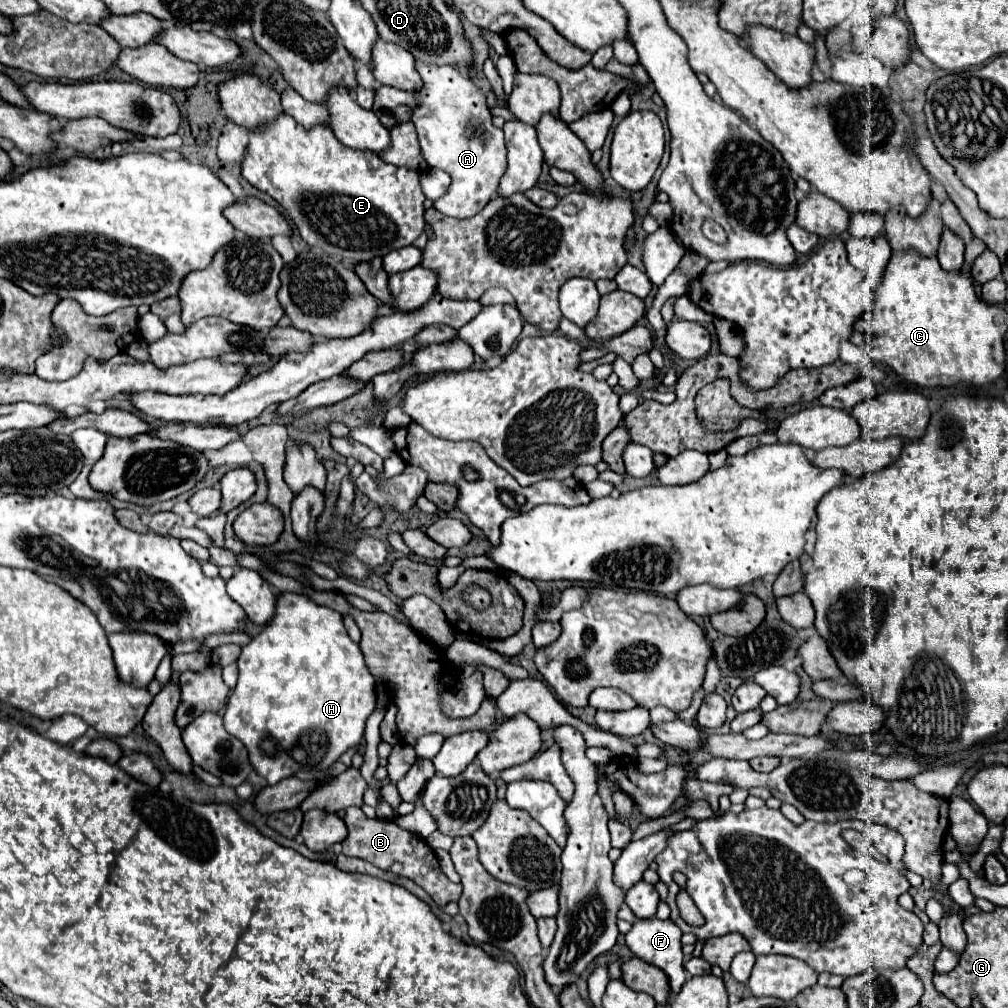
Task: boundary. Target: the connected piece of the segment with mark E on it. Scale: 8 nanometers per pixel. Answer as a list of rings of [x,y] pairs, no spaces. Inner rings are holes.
[[[281,113],[265,129],[249,131],[249,147],[241,173],[253,187],[273,197],[285,209],[285,213],[289,213],[289,219],[309,245],[321,247],[331,255],[371,261],[375,257],[385,257],[389,251],[411,245],[423,233],[425,195],[419,185],[419,173],[405,167],[387,165],[375,153],[347,149],[333,137],[331,129],[323,125],[305,129],[303,125],[295,123],[293,117]]]

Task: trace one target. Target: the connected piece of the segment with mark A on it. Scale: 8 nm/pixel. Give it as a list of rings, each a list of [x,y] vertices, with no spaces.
[[[417,61],[423,77],[423,91],[417,95],[419,107],[411,121],[417,127],[421,153],[431,167],[439,167],[451,175],[449,191],[435,201],[435,209],[449,217],[465,219],[477,215],[497,193],[499,181],[507,171],[507,149],[503,129],[491,123],[485,95],[471,77],[449,65],[427,65]]]

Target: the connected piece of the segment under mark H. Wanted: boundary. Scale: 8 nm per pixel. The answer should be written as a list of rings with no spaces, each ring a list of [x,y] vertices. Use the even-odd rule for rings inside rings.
[[[283,593],[279,595],[277,599],[277,609],[275,609],[275,617],[271,619],[271,623],[251,639],[251,643],[247,643],[245,647],[241,647],[241,655],[237,659],[237,665],[239,665],[239,681],[237,681],[237,687],[233,689],[229,701],[227,701],[227,707],[225,707],[225,729],[237,737],[239,741],[243,741],[243,745],[247,747],[247,757],[255,769],[255,773],[259,777],[263,777],[269,785],[275,785],[279,783],[281,779],[287,779],[287,777],[293,777],[299,773],[299,767],[303,773],[319,773],[319,771],[325,771],[327,767],[331,767],[345,751],[353,749],[353,747],[359,747],[361,741],[363,741],[363,733],[365,733],[365,723],[367,723],[367,717],[375,711],[375,677],[369,673],[365,661],[363,661],[363,653],[359,649],[357,643],[353,643],[343,627],[343,617],[333,611],[333,609],[327,609],[327,607],[321,607],[317,603],[313,603],[309,597],[305,595],[299,595],[299,593]]]

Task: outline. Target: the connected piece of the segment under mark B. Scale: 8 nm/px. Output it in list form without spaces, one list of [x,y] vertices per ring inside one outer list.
[[[347,807],[343,821],[349,829],[347,839],[341,843],[343,845],[343,855],[365,859],[365,861],[373,863],[379,869],[385,869],[385,871],[397,873],[401,877],[413,879],[417,885],[421,885],[431,895],[431,899],[437,905],[445,905],[449,901],[459,901],[461,885],[451,883],[447,879],[447,875],[441,871],[439,861],[437,861],[433,849],[427,845],[427,841],[423,841],[421,837],[413,835],[407,829],[397,827],[391,821],[369,819],[369,817],[365,817],[365,813],[359,807]]]

